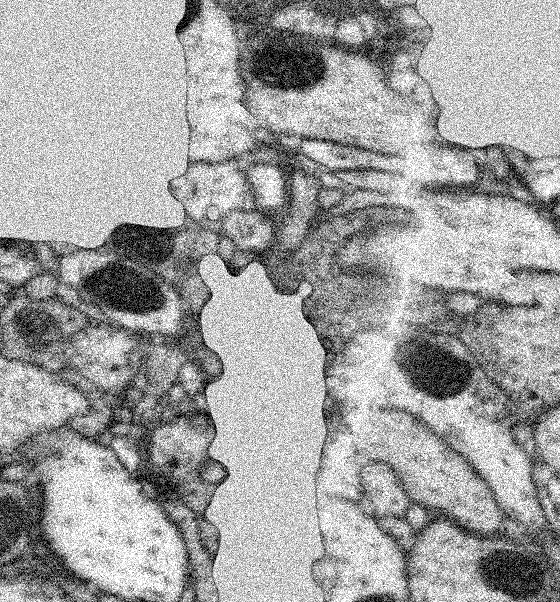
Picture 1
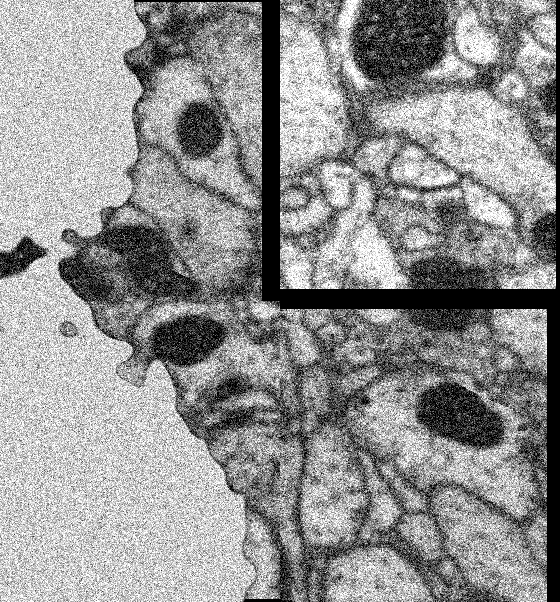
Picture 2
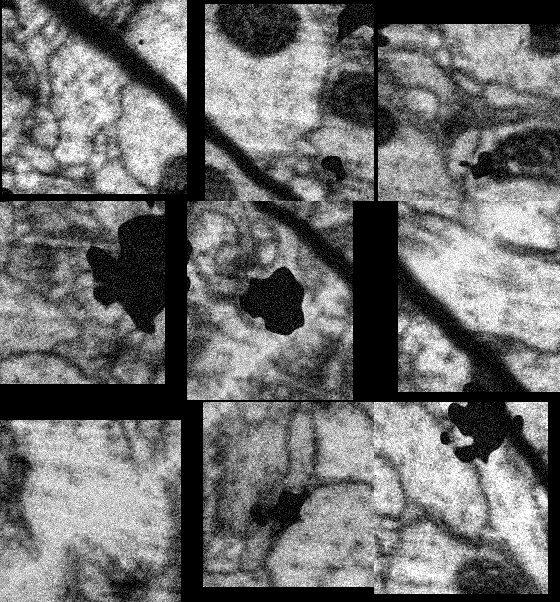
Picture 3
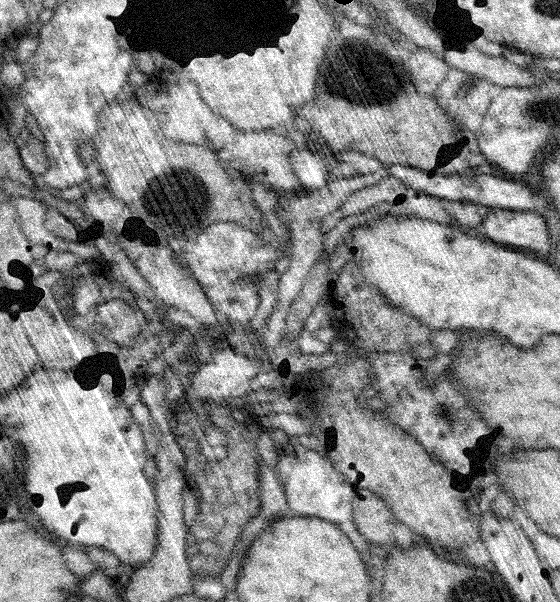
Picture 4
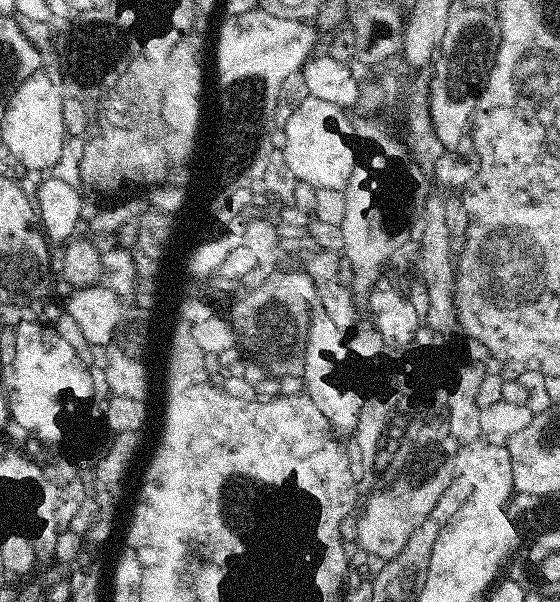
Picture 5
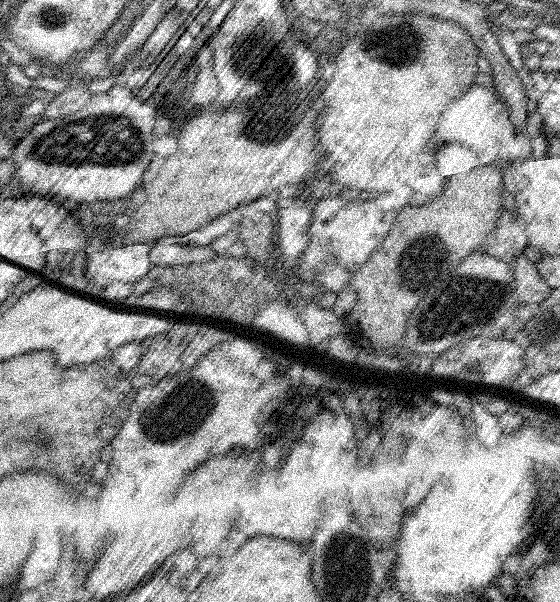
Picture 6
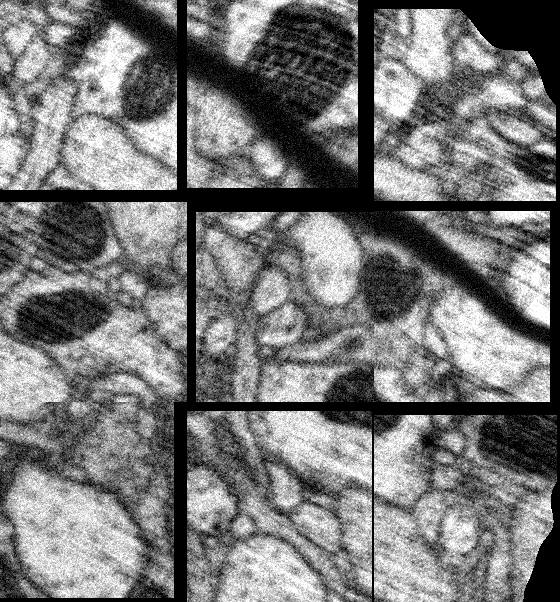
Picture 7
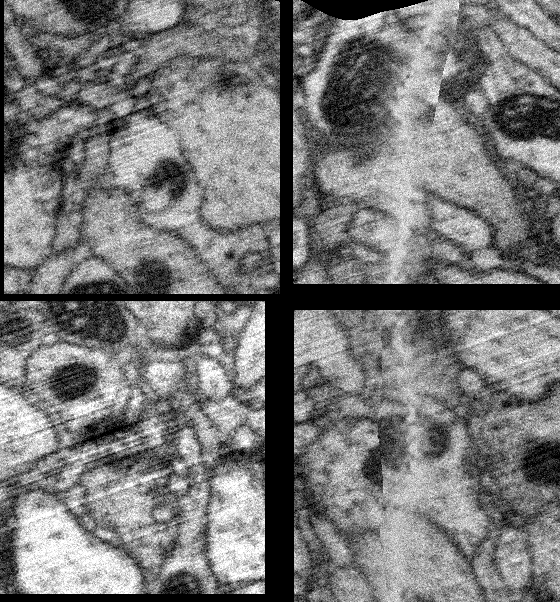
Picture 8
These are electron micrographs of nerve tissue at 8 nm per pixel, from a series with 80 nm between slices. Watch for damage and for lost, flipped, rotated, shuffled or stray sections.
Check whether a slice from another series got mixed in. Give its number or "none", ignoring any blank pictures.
5

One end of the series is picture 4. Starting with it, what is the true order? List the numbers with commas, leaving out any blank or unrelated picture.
4, 3, 1, 6, 8, 2, 7

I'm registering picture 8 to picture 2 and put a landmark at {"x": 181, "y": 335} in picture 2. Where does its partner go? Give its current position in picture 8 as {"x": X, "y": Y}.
{"x": 66, "y": 377}

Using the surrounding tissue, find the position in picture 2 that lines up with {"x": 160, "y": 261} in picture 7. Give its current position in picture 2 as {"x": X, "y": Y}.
{"x": 220, "y": 278}

